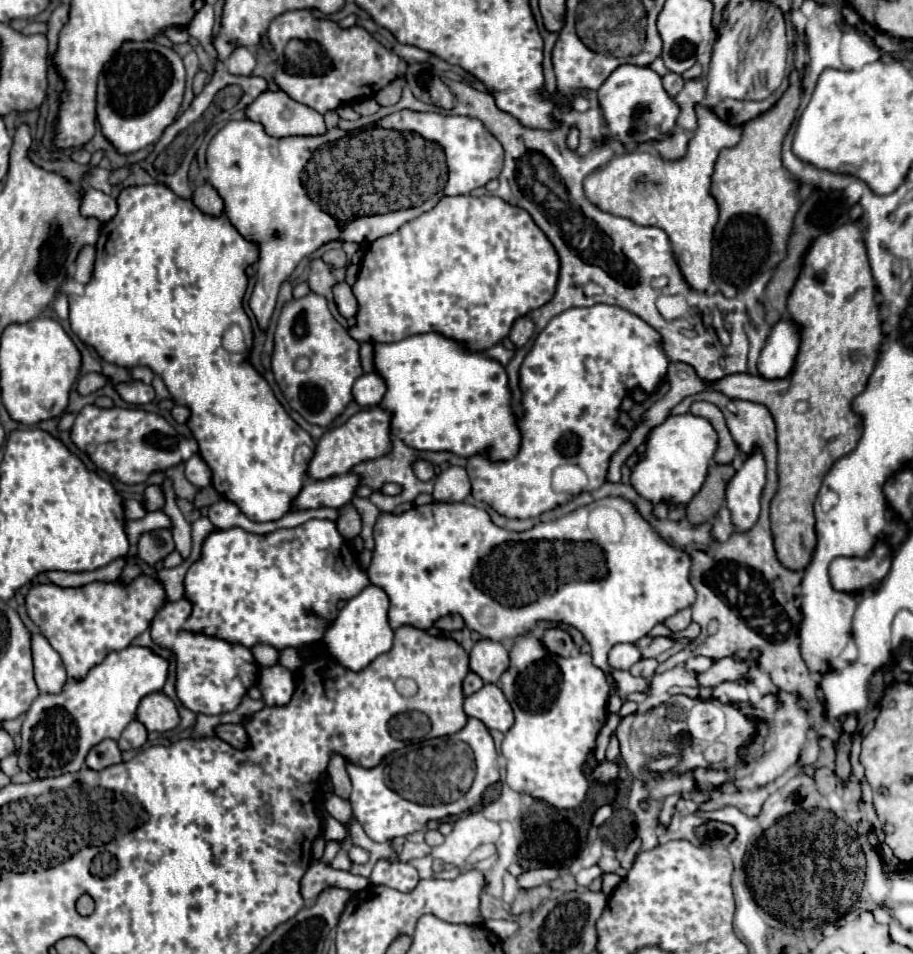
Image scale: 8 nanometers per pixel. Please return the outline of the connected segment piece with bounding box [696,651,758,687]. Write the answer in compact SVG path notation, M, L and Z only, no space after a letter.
M756 651L744 659L742 663L736 663L730 657L718 659L712 663L712 667L706 673L698 673L696 679L700 687L714 687L725 681L734 681L734 679L746 679L746 669L756 663Z

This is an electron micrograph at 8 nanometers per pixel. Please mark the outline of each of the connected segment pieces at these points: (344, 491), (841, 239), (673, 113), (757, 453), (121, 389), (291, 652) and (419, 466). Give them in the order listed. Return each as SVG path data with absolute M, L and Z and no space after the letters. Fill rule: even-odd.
M354 473L330 477L324 481L308 479L300 495L296 495L296 503L292 503L292 511L308 511L308 509L320 509L320 507L338 509L350 503L356 487L358 487L358 475Z
M848 223L820 235L812 243L786 303L788 317L800 331L800 347L790 375L782 381L764 381L758 375L734 373L716 379L716 383L704 383L694 367L670 361L666 371L670 391L652 403L652 407L642 415L642 421L630 431L630 439L612 455L606 479L610 483L620 481L620 467L626 457L642 445L646 431L660 425L670 415L670 409L688 395L712 389L728 395L730 399L766 405L774 417L778 433L778 491L770 503L776 557L790 571L802 571L810 563L810 555L816 545L812 505L820 483L840 457L856 449L862 435L862 423L852 411L852 399L864 391L882 341L874 297L876 285L868 265L860 223ZM852 349L860 349L862 357L852 361ZM798 401L806 401L810 411L796 413L794 405Z
M620 65L598 89L598 103L604 115L608 135L606 141L618 141L624 147L640 149L646 143L670 137L680 115L680 105L662 87L662 77L650 67Z
M760 447L748 455L726 487L726 505L740 531L748 531L760 513L760 495L766 483L766 467Z
M130 381L126 385L118 385L116 389L118 389L118 393L122 395L124 401L134 403L134 405L144 405L144 403L154 401L152 385L146 385L142 381Z
M284 647L280 649L280 661L278 661L282 667L288 667L288 669L298 669L300 667L300 653L292 647Z
M416 459L416 463L412 463L412 469L420 481L430 481L434 477L434 467L424 459Z

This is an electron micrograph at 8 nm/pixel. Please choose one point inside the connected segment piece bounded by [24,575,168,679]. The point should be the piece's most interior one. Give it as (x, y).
(83, 624)

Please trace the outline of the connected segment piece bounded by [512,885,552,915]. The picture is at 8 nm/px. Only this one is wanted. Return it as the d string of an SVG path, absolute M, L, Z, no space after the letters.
M540 885L540 887L534 887L534 889L522 889L516 897L516 901L512 903L512 913L518 915L518 913L524 913L524 911L532 911L536 909L548 895L550 895L550 887L548 885Z

